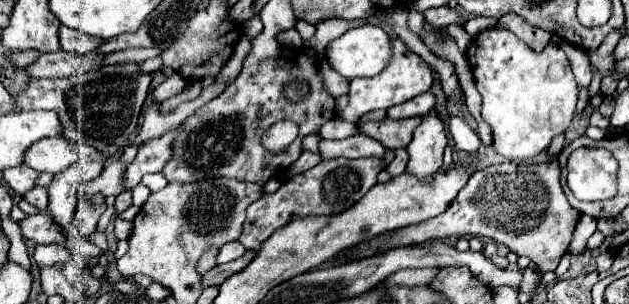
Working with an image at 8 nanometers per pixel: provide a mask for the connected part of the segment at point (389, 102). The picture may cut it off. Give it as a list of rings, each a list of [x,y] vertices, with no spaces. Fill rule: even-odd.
[[[394,41],[394,47],[392,49],[394,49],[392,59],[390,59],[388,67],[380,75],[370,77],[370,79],[352,79],[350,81],[350,91],[348,91],[350,103],[340,113],[342,119],[352,121],[352,123],[358,123],[358,119],[364,113],[368,113],[368,111],[374,111],[374,109],[390,109],[390,107],[394,107],[398,103],[404,103],[404,101],[414,99],[420,93],[426,93],[432,87],[432,81],[434,81],[432,69],[414,51],[410,51],[402,41]]]

